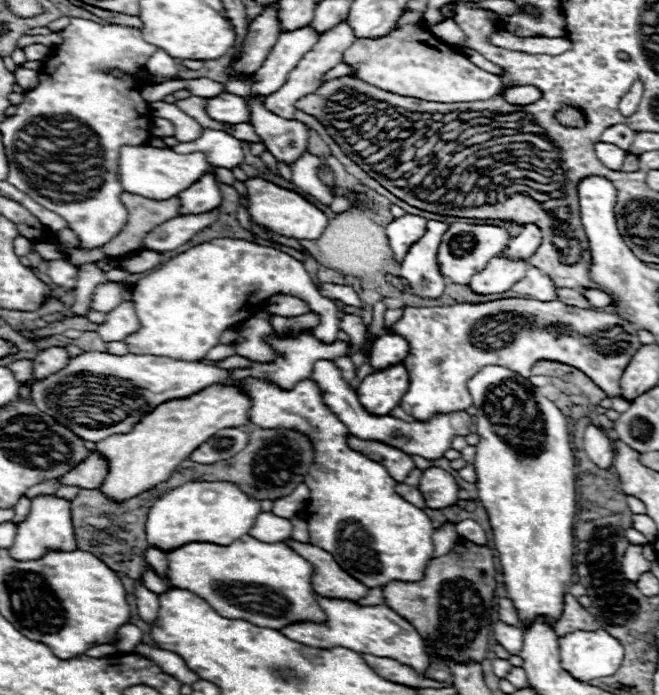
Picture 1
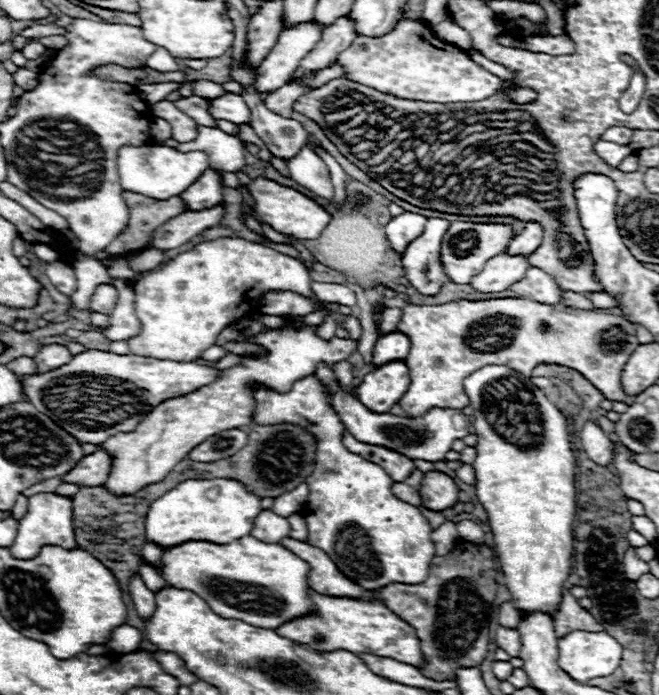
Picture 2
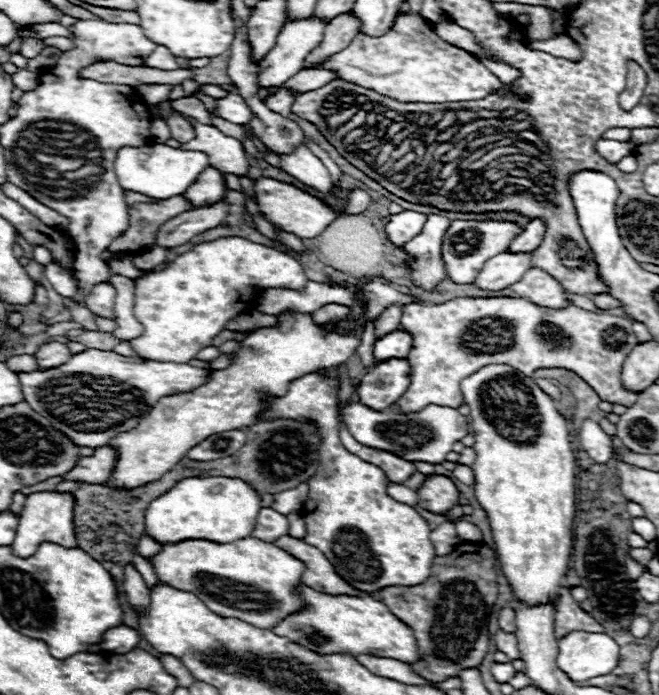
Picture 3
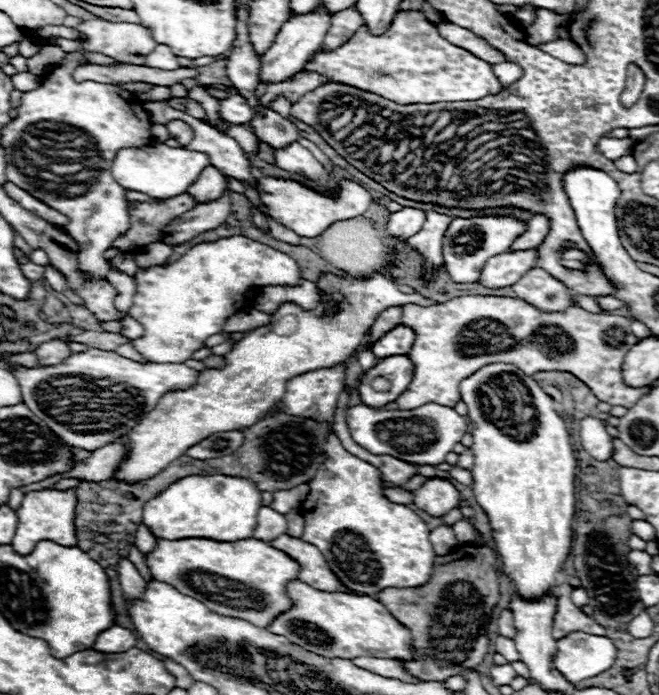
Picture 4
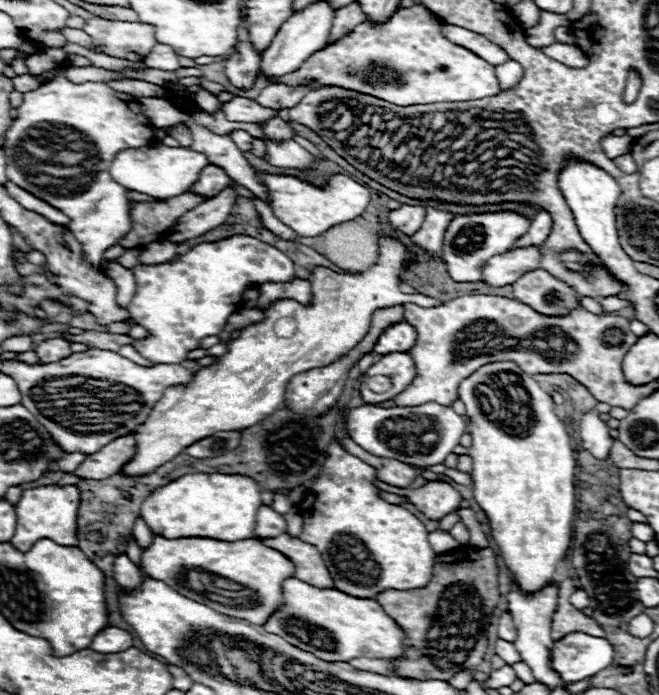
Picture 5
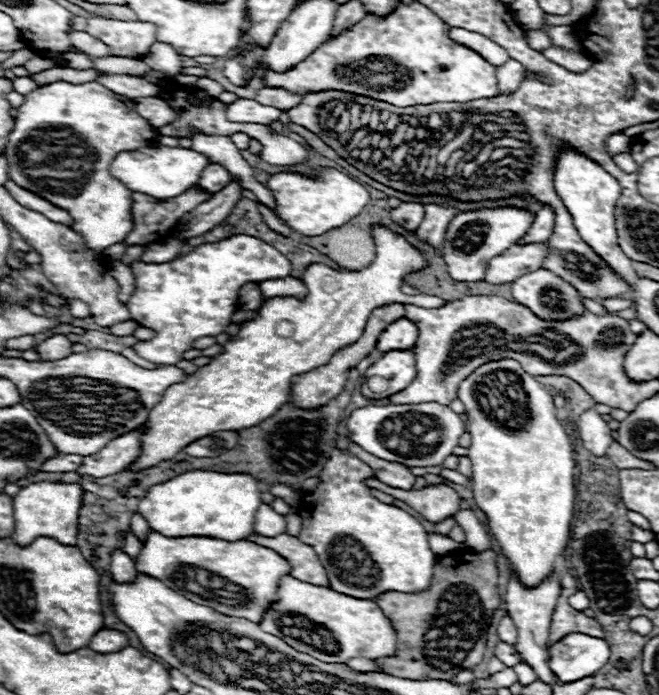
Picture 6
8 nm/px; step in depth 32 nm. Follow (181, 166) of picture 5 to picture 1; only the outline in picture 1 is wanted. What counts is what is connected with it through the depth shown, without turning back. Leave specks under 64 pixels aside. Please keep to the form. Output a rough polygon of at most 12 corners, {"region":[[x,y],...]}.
{"region":[[124,146],[124,192],[168,200],[210,164],[202,152]]}

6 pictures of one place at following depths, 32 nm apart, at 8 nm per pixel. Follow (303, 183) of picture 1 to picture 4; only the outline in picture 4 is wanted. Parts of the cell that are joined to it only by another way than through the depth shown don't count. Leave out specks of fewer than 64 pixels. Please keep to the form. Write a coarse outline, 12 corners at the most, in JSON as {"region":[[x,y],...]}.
{"region":[[300,144],[270,148],[278,168],[318,184],[328,180],[322,164]]}

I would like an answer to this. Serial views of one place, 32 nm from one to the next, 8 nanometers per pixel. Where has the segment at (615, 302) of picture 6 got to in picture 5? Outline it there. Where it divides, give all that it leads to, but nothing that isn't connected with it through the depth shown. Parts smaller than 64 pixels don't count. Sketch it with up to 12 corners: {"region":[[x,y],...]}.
{"region":[[612,298],[598,300],[606,312],[628,308],[628,300]]}

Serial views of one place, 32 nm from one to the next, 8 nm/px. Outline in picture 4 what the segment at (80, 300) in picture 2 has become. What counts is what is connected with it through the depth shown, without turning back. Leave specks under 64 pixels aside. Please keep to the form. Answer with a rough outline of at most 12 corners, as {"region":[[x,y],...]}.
{"region":[[7,166],[7,180],[70,218],[80,266],[106,278],[104,260],[130,228],[126,190],[115,180],[82,196],[54,196]]}

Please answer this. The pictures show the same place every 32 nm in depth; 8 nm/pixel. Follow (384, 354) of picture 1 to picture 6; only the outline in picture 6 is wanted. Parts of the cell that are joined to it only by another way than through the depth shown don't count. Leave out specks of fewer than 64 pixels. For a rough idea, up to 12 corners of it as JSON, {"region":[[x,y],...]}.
{"region":[[400,318],[384,330],[380,352],[406,350],[416,344],[418,326]]}

